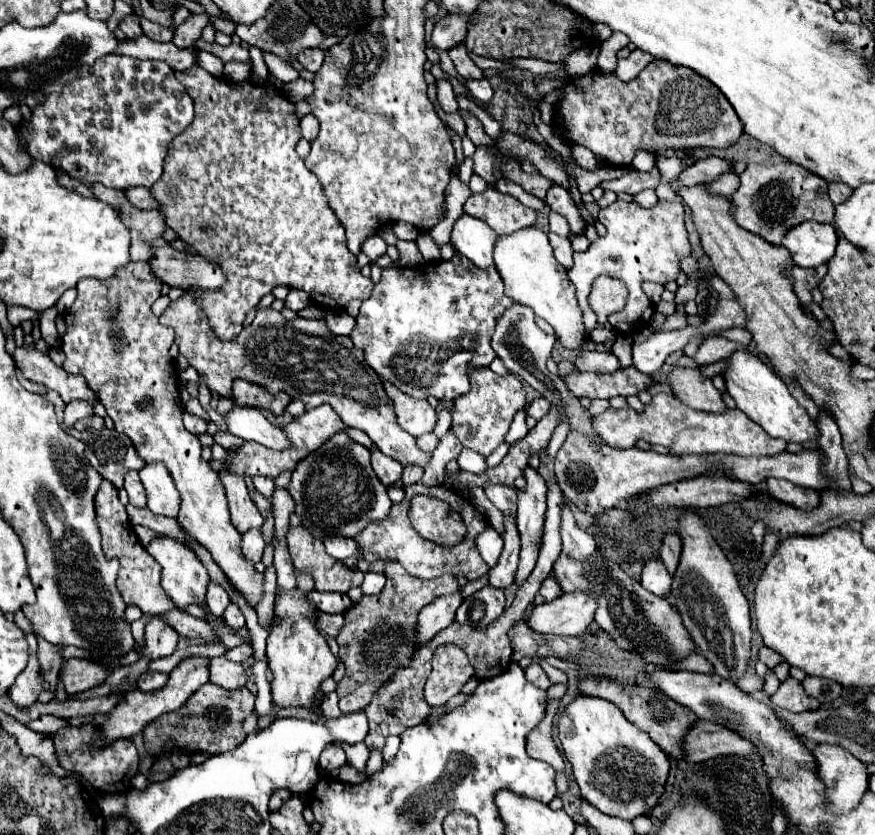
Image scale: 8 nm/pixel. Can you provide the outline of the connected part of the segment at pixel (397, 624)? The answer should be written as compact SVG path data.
M385 562L387 584L379 596L363 596L353 604L343 616L345 624L337 634L339 642L339 660L349 668L341 682L337 682L337 696L341 712L359 712L363 710L373 694L399 670L407 668L417 652L417 616L423 606L433 602L441 594L455 592L459 588L453 574L439 576L435 580L413 578L399 564Z

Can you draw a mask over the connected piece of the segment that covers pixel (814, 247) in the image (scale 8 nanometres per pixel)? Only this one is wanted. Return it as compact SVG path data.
M803 222L787 232L783 246L801 268L817 268L827 264L837 248L837 230L831 224Z

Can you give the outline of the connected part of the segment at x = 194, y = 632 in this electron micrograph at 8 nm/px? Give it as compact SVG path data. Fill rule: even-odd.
M183 610L167 612L167 614L163 614L163 618L165 618L181 636L185 636L185 638L201 640L201 642L205 642L205 644L215 644L215 642L217 642L211 624L205 622L205 620L201 620L201 618L189 616L189 614L185 614Z

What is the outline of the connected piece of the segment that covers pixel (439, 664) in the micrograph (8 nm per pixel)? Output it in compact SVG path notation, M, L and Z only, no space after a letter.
M453 644L439 646L433 656L433 670L425 684L425 700L429 706L443 706L449 698L461 692L467 680L475 674L465 652Z

